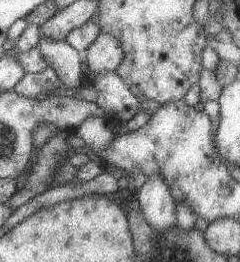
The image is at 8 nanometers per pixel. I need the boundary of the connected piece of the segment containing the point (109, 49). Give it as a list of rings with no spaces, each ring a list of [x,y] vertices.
[[[101,32],[84,53],[85,63],[92,74],[115,72],[121,65],[124,53],[119,40]]]

